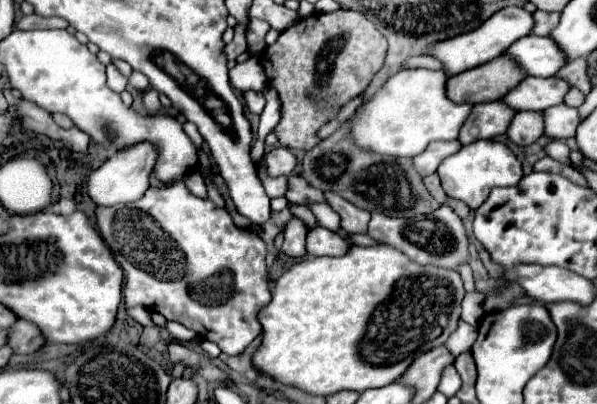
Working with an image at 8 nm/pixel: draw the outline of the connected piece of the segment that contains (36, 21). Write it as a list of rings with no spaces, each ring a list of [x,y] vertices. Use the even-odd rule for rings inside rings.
[[[22,16],[22,20],[16,24],[18,30],[36,30],[36,28],[66,28],[68,22],[64,18],[52,16],[52,18],[44,18],[44,16]]]

